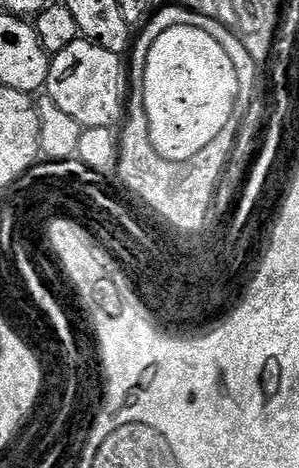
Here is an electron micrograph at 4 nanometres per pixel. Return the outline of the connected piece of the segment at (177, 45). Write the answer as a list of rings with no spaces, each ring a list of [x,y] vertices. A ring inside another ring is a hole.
[[[172,27],[172,31],[164,31],[164,35],[152,43],[144,67],[144,107],[148,111],[152,147],[161,157],[169,161],[187,161],[200,155],[232,119],[237,102],[237,71],[224,47],[207,31],[196,27]]]

